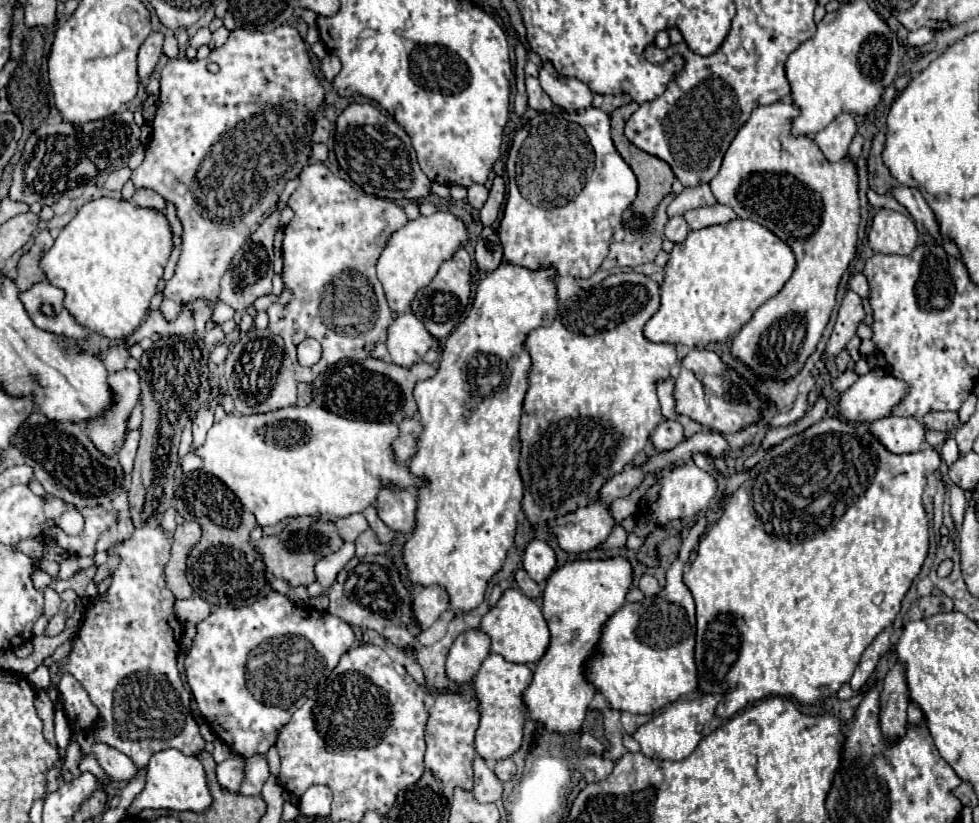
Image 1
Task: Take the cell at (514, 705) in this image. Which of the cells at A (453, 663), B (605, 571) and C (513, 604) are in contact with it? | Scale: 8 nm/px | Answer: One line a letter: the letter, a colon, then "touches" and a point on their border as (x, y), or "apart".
A: touches (479, 666)
B: touches (524, 691)
C: touches (510, 661)

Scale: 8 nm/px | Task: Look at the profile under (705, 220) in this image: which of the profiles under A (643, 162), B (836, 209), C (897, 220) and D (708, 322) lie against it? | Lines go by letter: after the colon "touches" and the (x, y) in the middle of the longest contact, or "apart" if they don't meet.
A: apart
B: touches (730, 207)
C: apart
D: touches (714, 225)

